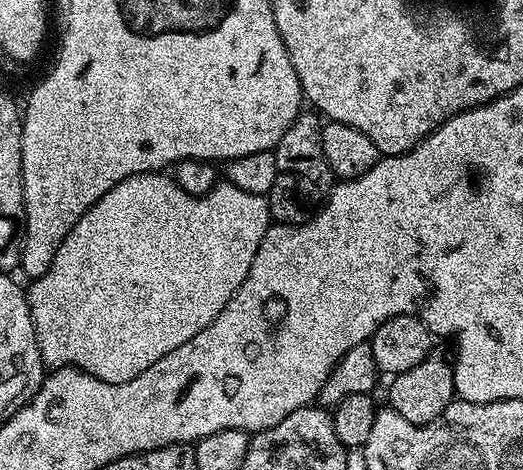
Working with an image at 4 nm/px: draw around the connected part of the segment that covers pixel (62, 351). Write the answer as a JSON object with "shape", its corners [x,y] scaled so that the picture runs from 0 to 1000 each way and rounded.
{"shape":[[[315,366],[296,370],[260,370],[243,374],[212,409],[205,409],[147,470],[143,485],[128,494],[120,519],[113,519],[113,536],[105,536],[105,553],[98,553],[98,570],[82,579],[82,587],[65,591],[54,602],[52,632],[63,660],[67,715],[75,732],[78,768],[88,781],[149,779],[159,791],[197,809],[205,817],[235,817],[258,809],[296,766],[312,766],[319,749],[342,740],[358,723],[365,723],[388,698],[396,698],[434,655],[434,638],[449,630],[449,621],[472,596],[472,579],[480,579],[480,553],[488,553],[488,536],[495,536],[495,519],[503,519],[503,502],[518,479],[514,462],[514,423],[509,415],[488,409],[465,409],[465,400],[446,396],[434,383],[417,385],[400,413],[375,415],[350,409],[346,394]]]}

